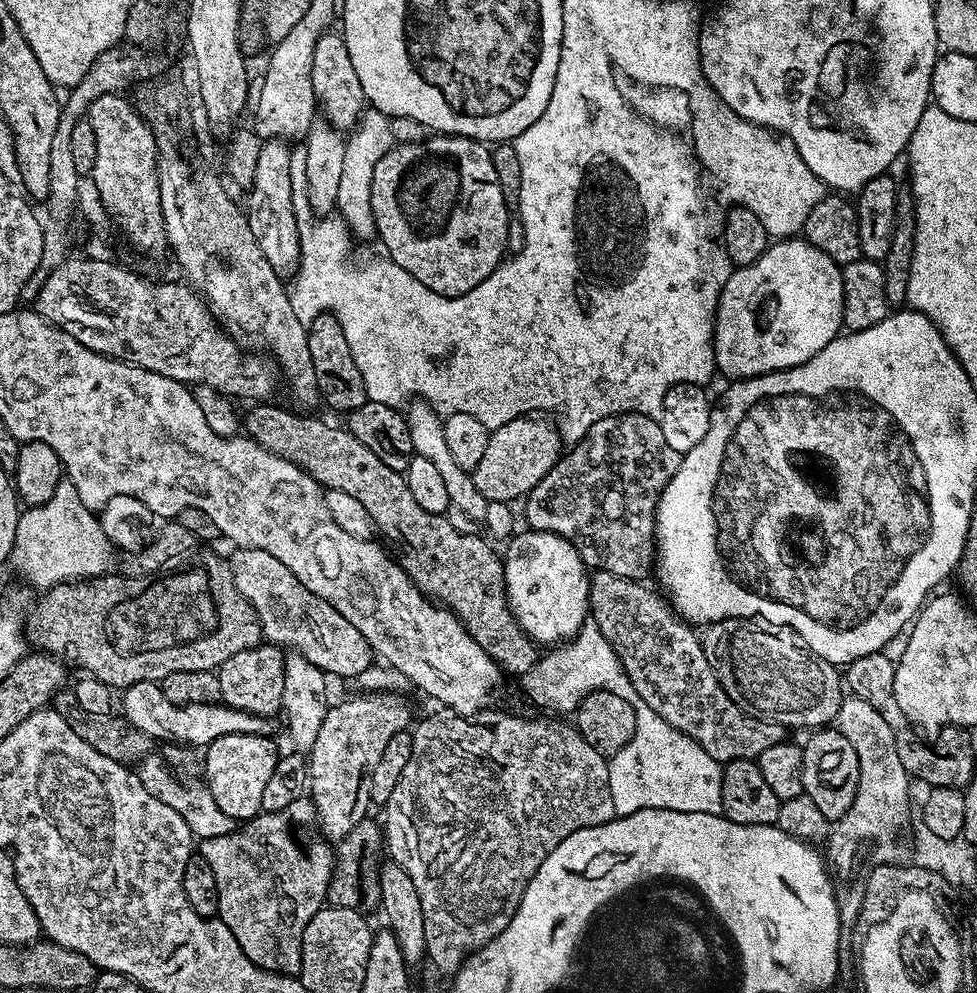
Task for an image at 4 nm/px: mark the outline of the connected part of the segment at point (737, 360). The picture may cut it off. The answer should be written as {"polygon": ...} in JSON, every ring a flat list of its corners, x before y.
{"polygon":[[780,238,775,242,769,243,768,249,754,262,745,268,736,268,731,273,726,282,726,286,720,290,720,301,716,307,716,327,714,329,714,339,712,341,712,351,714,353,714,364,717,369,720,368,728,378,747,378,750,376,761,376,767,372,778,372,781,368,793,368,818,354,837,336,841,335,842,325,844,323,844,295,842,294,842,274,841,265,835,264,830,257,822,254,818,246,814,246,809,240,803,238]]}

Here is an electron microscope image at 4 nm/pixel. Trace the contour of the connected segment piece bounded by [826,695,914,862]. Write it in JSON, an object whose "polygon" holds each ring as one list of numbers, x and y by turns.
{"polygon":[[849,695,841,699,840,709,836,715,834,724,839,728,845,738,854,746,854,754,858,754,858,790,854,794,854,803,841,820,831,825,826,841,826,848,834,848,834,852,842,850,842,846,852,846,852,842,858,838,858,842,864,838,864,832,878,832,876,838,882,840,882,862,888,862,888,844,890,844,890,862,900,862,906,856,906,844,900,840,900,828,907,829,910,824,912,811,912,792,908,789,910,777,906,766,902,766,902,758,898,758,898,746,896,745,897,729,892,728,890,721,884,717,885,713,879,708,870,706,870,702,862,702,862,698]]}

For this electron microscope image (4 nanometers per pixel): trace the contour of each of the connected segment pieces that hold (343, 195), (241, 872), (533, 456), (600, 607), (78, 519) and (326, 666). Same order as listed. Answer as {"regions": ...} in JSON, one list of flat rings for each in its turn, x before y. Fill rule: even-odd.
{"regions":[[[369,107,360,113,356,127,351,129,346,140,346,158,342,158,342,178,338,178,338,198,335,211,340,212,348,228,356,236,376,236,376,223,370,206,370,182,374,178,374,166,394,146,390,119,382,115,377,108]],[[307,795,283,810,261,812,230,834,199,841,198,854,210,862,218,882,218,918,259,968,296,976,302,962,302,934,328,899,334,848,320,835,316,807]],[[536,414,524,415,489,431,486,451,482,453,478,466,471,472,478,494,482,494,490,502,508,504,513,502,512,500,518,499,517,501,519,501,521,498,527,497,528,492,534,490,534,486,538,486,538,482,542,482,542,478,546,478,546,474,556,465,556,461,562,455,562,447,560,448,562,437,554,427,553,421,551,424,548,420,552,421]],[[596,570,591,573,588,585,591,619,596,619,596,624,600,627,599,635,612,644,632,683,631,691,638,697,639,703,645,709,654,710,679,732,686,732,690,738,694,738,694,742,698,742,698,746,702,746,702,750,706,750,706,754,710,754,710,758,721,762,756,760,762,750,770,750,770,746,785,743,784,728,780,725,783,723,745,712,728,697,726,690,722,690,710,662,706,662,704,645,697,629,681,619,659,591,651,592,644,584,647,583,636,578,627,580,603,570]],[[62,478,54,495,38,507,25,507,15,524,15,546,10,564,27,585,47,590,69,580,92,579,105,576,113,568,116,549,102,530,99,517,84,506,74,484]],[[236,548,230,556,234,586,238,586,238,594,254,606,260,619,260,630,263,639,269,644,284,650,301,652,314,666,318,666,329,677,348,676,355,678,362,670,373,667,374,651,370,642,362,638,358,626,354,626,330,602,318,598,274,554,266,554,266,550,253,548]]]}

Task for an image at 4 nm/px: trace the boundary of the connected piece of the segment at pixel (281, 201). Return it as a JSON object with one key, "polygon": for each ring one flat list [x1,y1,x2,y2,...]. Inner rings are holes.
{"polygon":[[265,139,258,150,254,178,248,192,246,211,250,234,258,242,266,262,275,272,290,274,297,271,300,262,300,225,292,208,292,148,287,140]]}

